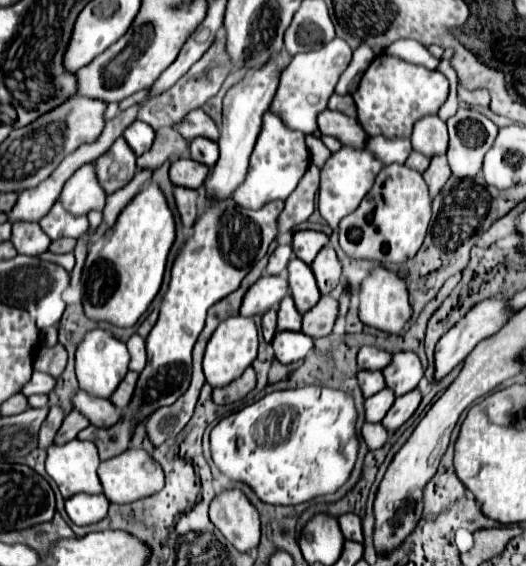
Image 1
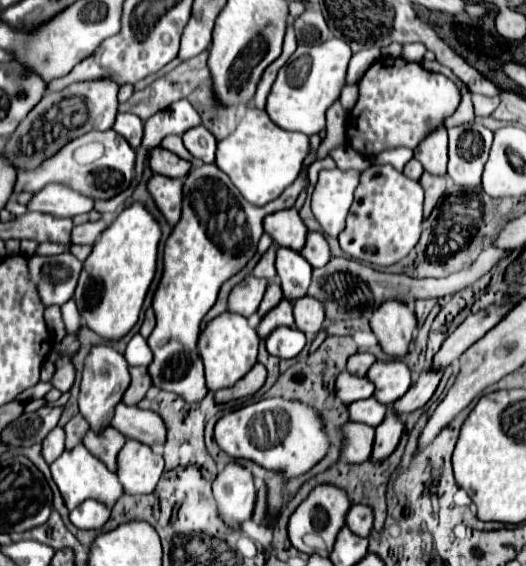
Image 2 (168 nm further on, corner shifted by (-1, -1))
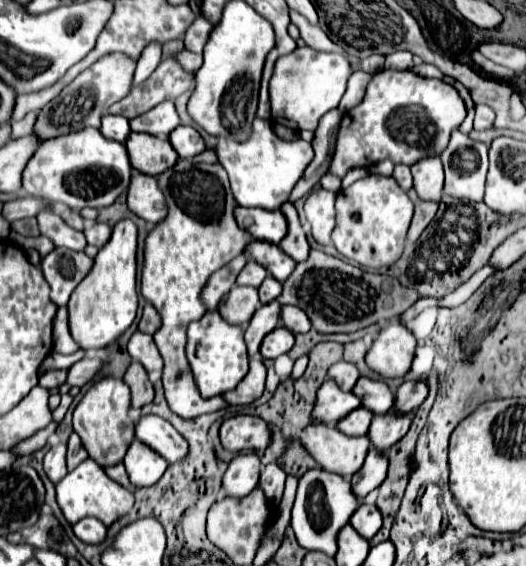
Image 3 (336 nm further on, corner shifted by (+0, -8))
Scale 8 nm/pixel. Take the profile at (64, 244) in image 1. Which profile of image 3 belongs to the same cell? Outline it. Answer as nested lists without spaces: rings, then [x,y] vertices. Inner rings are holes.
[[[91,222],[91,224],[85,226],[83,234],[87,238],[87,244],[93,244],[93,246],[101,248],[111,236],[111,226],[103,224],[103,222]]]

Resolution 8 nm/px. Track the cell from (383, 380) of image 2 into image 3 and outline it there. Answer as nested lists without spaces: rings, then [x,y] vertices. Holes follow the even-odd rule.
[[[359,378],[353,394],[357,394],[365,408],[369,408],[373,414],[385,414],[393,408],[395,394],[389,390],[389,386],[381,380],[371,380],[371,378]]]

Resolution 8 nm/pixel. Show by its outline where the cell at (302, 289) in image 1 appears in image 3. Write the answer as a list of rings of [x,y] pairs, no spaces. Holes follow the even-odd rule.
[[[253,240],[249,244],[249,256],[251,256],[251,260],[257,260],[259,264],[263,264],[267,268],[267,272],[281,284],[285,282],[285,278],[289,278],[289,274],[293,274],[295,266],[297,266],[293,262],[293,258],[289,258],[279,246],[269,244],[269,242]]]

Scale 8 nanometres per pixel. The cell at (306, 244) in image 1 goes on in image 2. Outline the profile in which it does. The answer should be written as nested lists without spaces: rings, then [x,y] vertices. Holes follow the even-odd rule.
[[[294,207],[276,211],[264,217],[264,231],[272,237],[272,241],[280,247],[290,247],[294,251],[302,249],[306,241],[306,225],[300,221],[298,211]]]

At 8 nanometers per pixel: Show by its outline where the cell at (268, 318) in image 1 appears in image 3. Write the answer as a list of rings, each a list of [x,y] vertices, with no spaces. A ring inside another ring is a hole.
[[[267,276],[265,282],[259,286],[259,298],[261,298],[261,304],[273,302],[279,294],[281,294],[281,284],[279,284],[275,278]]]

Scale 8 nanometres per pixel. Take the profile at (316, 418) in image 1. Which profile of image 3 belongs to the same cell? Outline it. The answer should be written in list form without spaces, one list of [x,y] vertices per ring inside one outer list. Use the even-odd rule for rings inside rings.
[[[241,414],[221,424],[221,444],[225,450],[231,450],[231,452],[265,450],[269,446],[271,436],[273,434],[271,434],[269,422],[261,416]]]

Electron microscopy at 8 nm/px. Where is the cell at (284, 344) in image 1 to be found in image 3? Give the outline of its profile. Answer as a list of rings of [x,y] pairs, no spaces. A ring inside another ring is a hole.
[[[279,326],[275,328],[273,332],[269,332],[265,338],[263,338],[263,344],[261,344],[261,356],[263,358],[277,358],[281,354],[287,354],[291,348],[295,346],[295,336],[291,330],[287,330],[285,326]]]

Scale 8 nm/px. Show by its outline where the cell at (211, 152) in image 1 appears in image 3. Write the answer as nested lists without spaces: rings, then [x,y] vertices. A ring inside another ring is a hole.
[[[179,126],[177,130],[173,130],[173,134],[169,136],[169,142],[179,154],[179,158],[193,158],[207,148],[201,134],[191,126]]]

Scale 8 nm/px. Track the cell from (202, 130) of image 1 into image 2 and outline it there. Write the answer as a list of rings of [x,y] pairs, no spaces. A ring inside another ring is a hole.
[[[188,99],[174,101],[166,111],[158,111],[144,121],[144,139],[136,153],[138,173],[146,167],[146,155],[150,147],[158,147],[166,135],[182,135],[182,131],[200,125],[200,115],[188,103]]]

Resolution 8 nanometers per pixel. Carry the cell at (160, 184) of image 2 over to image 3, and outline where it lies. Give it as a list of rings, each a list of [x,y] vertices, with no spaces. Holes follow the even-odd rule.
[[[137,174],[131,178],[127,206],[139,218],[147,220],[151,226],[157,226],[157,222],[163,222],[167,218],[165,196],[161,194],[161,190],[157,186],[157,178],[153,178],[153,176]]]

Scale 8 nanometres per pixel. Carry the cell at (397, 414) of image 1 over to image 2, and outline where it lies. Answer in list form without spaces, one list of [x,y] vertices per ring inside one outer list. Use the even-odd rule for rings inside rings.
[[[390,411],[386,415],[384,423],[376,427],[376,439],[374,439],[374,449],[372,449],[370,461],[372,463],[382,463],[382,459],[390,457],[392,451],[396,449],[398,441],[400,441],[402,431],[404,431],[402,419]]]

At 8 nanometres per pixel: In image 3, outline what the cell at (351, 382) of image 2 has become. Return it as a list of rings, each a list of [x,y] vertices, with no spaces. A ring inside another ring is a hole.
[[[329,378],[323,382],[321,390],[317,392],[317,404],[313,410],[313,418],[329,424],[339,422],[345,414],[349,414],[353,408],[361,406],[361,398],[353,396],[351,392],[341,392],[339,386]]]

